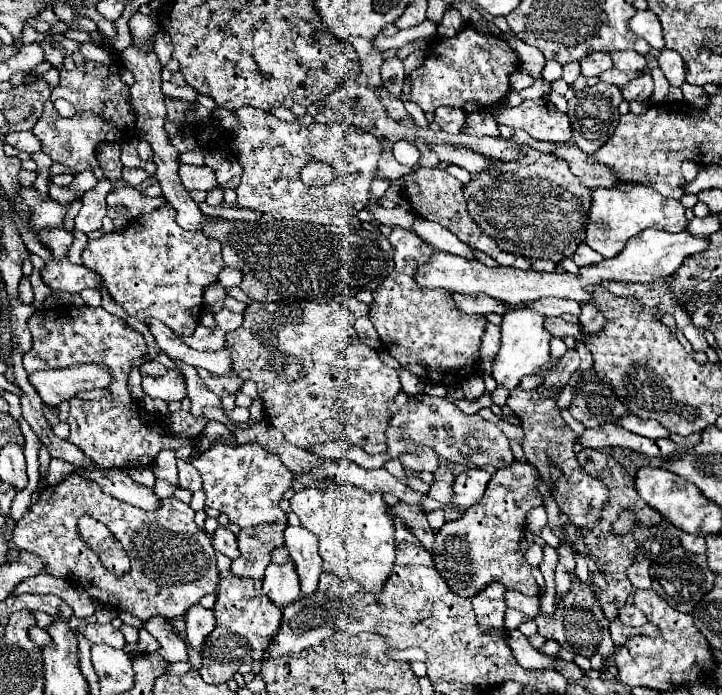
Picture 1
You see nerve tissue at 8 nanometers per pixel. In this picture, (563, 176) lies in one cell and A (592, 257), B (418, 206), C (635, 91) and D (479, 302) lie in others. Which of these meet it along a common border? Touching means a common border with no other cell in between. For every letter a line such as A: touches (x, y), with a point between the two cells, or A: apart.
A: touches (577, 248)
B: touches (493, 237)
C: apart
D: apart

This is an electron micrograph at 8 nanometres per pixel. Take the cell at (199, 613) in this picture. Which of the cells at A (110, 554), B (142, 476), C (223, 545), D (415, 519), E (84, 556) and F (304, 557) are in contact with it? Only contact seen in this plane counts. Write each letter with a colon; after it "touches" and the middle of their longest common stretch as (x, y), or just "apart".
A: apart
B: apart
C: apart
D: apart
E: touches (191, 606)
F: apart

